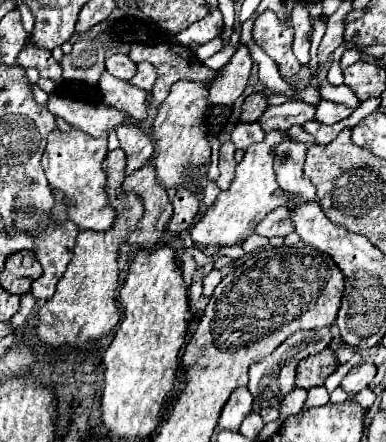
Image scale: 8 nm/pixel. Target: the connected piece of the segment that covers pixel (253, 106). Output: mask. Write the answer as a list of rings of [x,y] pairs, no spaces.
[[[264,92],[252,94],[252,96],[248,96],[248,98],[244,100],[240,120],[242,120],[242,122],[256,122],[256,120],[264,114],[264,108],[268,108],[266,94],[264,94]]]

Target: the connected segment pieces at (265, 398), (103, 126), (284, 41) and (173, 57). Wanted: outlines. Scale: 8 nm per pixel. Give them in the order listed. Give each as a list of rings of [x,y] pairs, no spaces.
[[[314,328],[314,330],[302,330],[302,332],[294,332],[292,336],[288,336],[288,340],[284,340],[272,354],[256,360],[256,364],[252,364],[250,368],[250,382],[248,382],[248,390],[254,398],[254,406],[256,408],[266,408],[266,406],[278,406],[280,398],[284,398],[290,390],[294,390],[294,378],[296,378],[296,364],[302,358],[308,358],[308,354],[318,354],[324,348],[328,348],[328,344],[332,342],[332,330],[328,328]]]
[[[48,96],[48,110],[54,116],[60,116],[62,120],[66,120],[70,126],[98,138],[102,132],[112,132],[118,126],[122,126],[124,122],[124,112],[106,106],[106,104],[86,104],[86,102],[78,102],[78,100],[70,100],[70,98],[62,98],[62,96]]]
[[[270,10],[260,14],[254,22],[254,42],[278,64],[278,72],[284,80],[290,80],[300,70],[292,52],[292,34],[292,24],[282,24]]]
[[[132,44],[130,50],[132,62],[148,60],[154,64],[158,78],[148,94],[150,106],[158,108],[164,100],[164,92],[170,92],[170,86],[175,80],[200,80],[210,82],[214,78],[214,70],[200,64],[196,54],[180,44],[156,44],[156,46],[144,46],[144,44]]]

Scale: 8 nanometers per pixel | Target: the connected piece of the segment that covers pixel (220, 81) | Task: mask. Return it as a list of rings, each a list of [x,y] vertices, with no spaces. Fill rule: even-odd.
[[[242,44],[236,50],[236,54],[232,56],[232,60],[222,68],[220,76],[212,82],[208,102],[210,104],[224,104],[224,106],[234,104],[234,100],[246,88],[252,64],[254,62],[252,62],[252,56],[250,56],[250,48],[246,44]]]

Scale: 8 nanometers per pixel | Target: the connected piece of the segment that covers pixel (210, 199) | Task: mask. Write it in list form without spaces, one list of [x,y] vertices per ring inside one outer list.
[[[208,182],[203,190],[203,205],[206,209],[214,205],[221,190],[215,182]]]

